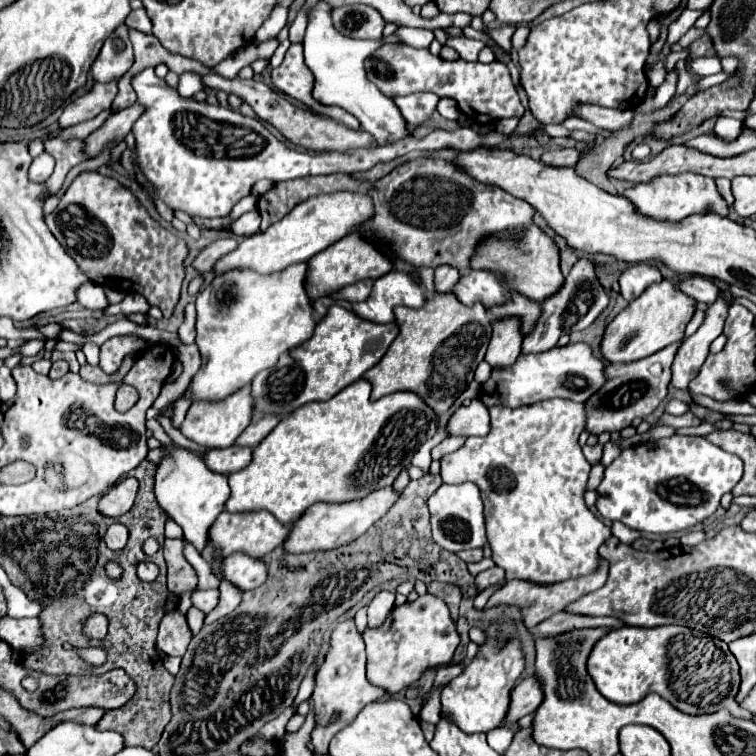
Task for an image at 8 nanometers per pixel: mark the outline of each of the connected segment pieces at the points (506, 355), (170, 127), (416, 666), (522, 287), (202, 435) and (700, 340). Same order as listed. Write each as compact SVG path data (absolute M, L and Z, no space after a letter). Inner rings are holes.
M502 319L492 323L492 341L486 353L486 363L492 369L504 369L516 363L522 347L522 335L520 335L520 321L514 319Z
M144 69L136 73L132 77L132 89L136 91L138 101L146 105L146 113L132 127L136 135L138 165L142 167L150 183L154 183L158 195L166 201L166 205L170 205L172 209L182 209L190 215L200 215L204 219L228 215L234 203L250 195L256 179L286 181L308 175L358 173L372 169L380 161L392 161L394 157L406 155L414 149L432 151L448 147L458 151L470 151L478 145L494 147L508 139L498 131L478 135L472 129L434 129L424 139L406 137L404 141L396 141L396 145L308 155L280 143L258 119L244 117L238 111L224 109L218 105L208 105L192 97L178 97L176 89L170 89L164 79L158 79L154 75L154 69Z
M422 595L414 603L404 603L390 611L388 619L380 629L366 629L366 673L372 685L382 687L388 695L394 695L418 681L424 669L450 665L454 649L460 643L456 625L450 619L446 603L436 595Z
M534 223L526 227L524 237L520 241L512 241L512 239L506 239L504 235L498 235L480 243L480 247L476 249L476 255L472 257L472 269L488 269L490 273L504 273L504 277L512 281L518 293L538 303L556 295L564 285L564 275L560 273L558 247Z
M244 385L244 389L238 389L232 393L232 397L226 397L224 401L194 401L186 413L186 419L182 423L182 435L196 441L198 445L204 445L208 449L214 447L230 447L236 437L250 425L252 421L252 395L250 385Z
M724 295L712 303L706 311L706 319L700 325L700 329L692 335L686 337L676 353L674 365L672 365L672 385L680 391L688 389L688 383L700 373L700 367L704 365L708 357L708 347L710 343L722 333L722 325L728 313L728 305Z

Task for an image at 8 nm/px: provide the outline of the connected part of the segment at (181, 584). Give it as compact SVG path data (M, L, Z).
M166 539L164 543L164 559L168 565L168 589L176 595L190 591L198 583L198 575L194 567L184 557L184 541Z

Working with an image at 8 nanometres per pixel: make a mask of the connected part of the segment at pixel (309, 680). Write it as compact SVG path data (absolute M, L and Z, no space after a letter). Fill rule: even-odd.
M314 667L314 669L310 669L310 671L308 671L308 675L306 675L306 679L302 681L300 691L298 691L296 699L294 699L294 711L296 711L296 707L298 707L302 701L306 701L306 699L312 695L312 687L314 687L314 673L316 673L316 667Z

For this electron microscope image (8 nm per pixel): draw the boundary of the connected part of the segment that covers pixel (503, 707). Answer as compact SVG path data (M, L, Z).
M502 621L488 627L486 643L480 647L480 653L474 661L466 665L462 675L452 679L440 693L442 717L452 721L464 733L488 733L500 727L506 719L510 705L510 691L514 689L516 679L524 671L524 655L518 645L518 627Z

